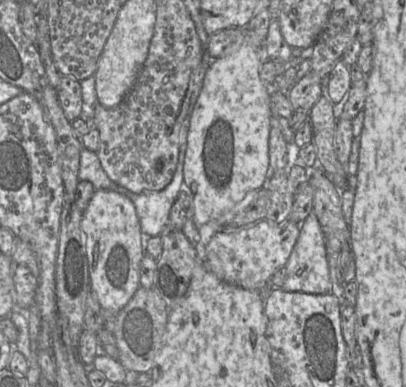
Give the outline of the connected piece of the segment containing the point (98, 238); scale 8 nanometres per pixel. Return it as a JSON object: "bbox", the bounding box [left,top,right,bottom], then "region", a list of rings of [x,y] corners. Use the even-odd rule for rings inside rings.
{"bbox":[81,190,145,313],"region":[[[95,190],[88,207],[83,212],[81,227],[89,264],[92,291],[95,291],[102,308],[118,313],[140,287],[140,262],[145,252],[145,237],[134,204],[125,195],[112,190]]]}

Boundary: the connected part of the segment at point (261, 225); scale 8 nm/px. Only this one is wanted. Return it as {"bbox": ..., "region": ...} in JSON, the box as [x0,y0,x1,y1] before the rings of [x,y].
{"bbox":[203,218,300,299],"region":[[[266,218],[238,228],[222,228],[205,245],[203,262],[221,281],[256,290],[267,299],[272,275],[285,266],[300,234],[300,225],[291,220],[273,222]]]}

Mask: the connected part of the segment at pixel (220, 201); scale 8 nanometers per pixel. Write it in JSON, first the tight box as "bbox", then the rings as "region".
{"bbox":[183,42,271,228],"region":[[[244,42],[236,52],[228,56],[212,60],[205,74],[200,94],[198,96],[190,118],[190,125],[187,136],[187,147],[183,166],[184,183],[189,186],[191,186],[193,183],[196,184],[196,192],[193,196],[190,217],[198,226],[198,228],[210,221],[218,220],[224,213],[229,212],[230,210],[235,208],[235,206],[241,203],[243,200],[249,199],[250,196],[253,196],[257,192],[257,190],[262,188],[265,182],[269,179],[269,175],[271,172],[269,165],[269,136],[271,130],[271,89],[261,81],[259,75],[261,65],[266,58],[270,57],[264,55],[261,48],[253,48],[251,45],[246,44]]]}

